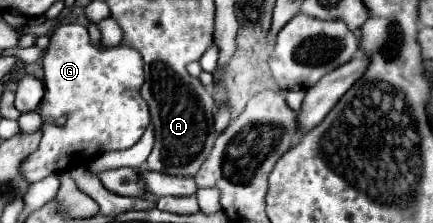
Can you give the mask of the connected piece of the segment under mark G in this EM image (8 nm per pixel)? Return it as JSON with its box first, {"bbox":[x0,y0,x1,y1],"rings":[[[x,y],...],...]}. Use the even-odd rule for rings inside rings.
{"bbox":[21,24,151,184],"rings":[[[67,24],[67,26],[59,26],[53,32],[51,44],[43,56],[43,70],[45,70],[45,84],[47,84],[47,94],[39,106],[41,118],[45,122],[43,138],[39,148],[31,156],[27,156],[21,164],[21,176],[29,184],[39,182],[53,174],[67,172],[77,166],[85,166],[95,158],[99,158],[103,152],[131,148],[149,126],[151,122],[149,108],[139,94],[139,88],[143,86],[143,58],[135,48],[125,44],[119,44],[119,46],[105,46],[103,42],[91,44],[91,38],[85,26]],[[59,116],[67,118],[63,126],[55,126],[55,118]]]}

